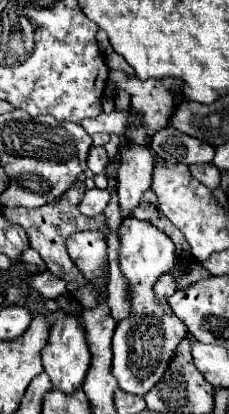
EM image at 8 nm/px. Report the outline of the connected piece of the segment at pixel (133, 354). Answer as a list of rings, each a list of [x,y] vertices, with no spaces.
[[[134,217],[122,221],[120,241],[120,271],[128,281],[130,295],[126,299],[130,303],[130,315],[118,321],[114,333],[112,373],[122,391],[146,395],[164,377],[164,371],[168,371],[168,361],[176,355],[180,339],[188,335],[186,325],[170,311],[168,305],[162,305],[154,293],[154,283],[176,265],[176,249],[168,235]]]

